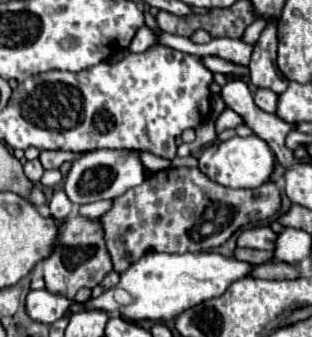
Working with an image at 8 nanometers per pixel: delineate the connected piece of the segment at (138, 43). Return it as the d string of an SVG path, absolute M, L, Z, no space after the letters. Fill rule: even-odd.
M143 26L141 30L137 30L135 38L131 40L131 44L129 44L129 52L145 52L145 50L151 48L155 42L157 42L157 40L155 40L155 36L151 34L151 30Z

